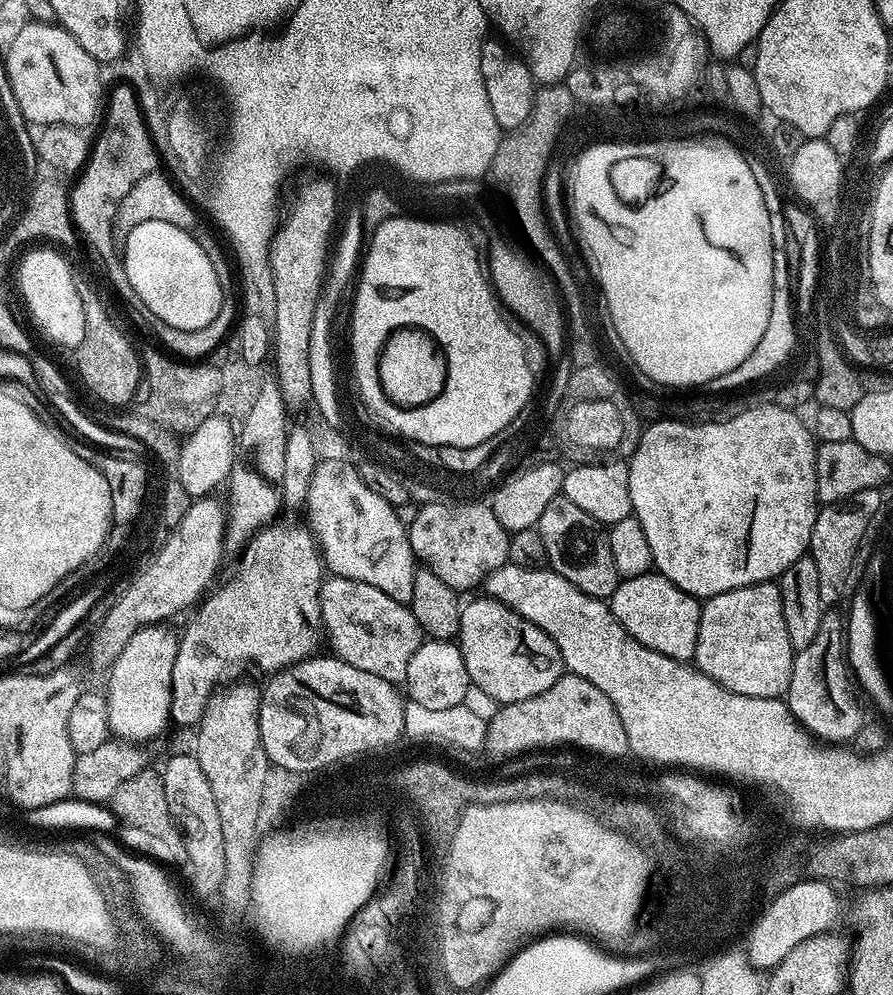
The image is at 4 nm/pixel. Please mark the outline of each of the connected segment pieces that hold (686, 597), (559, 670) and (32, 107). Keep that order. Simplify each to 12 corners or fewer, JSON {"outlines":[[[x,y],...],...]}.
{"outlines":[[[659,574],[620,580],[614,618],[666,658],[696,655],[701,601]],[[487,594],[460,610],[468,679],[497,705],[550,690],[558,646]],[[29,22],[2,62],[26,121],[89,126],[101,65]]]}

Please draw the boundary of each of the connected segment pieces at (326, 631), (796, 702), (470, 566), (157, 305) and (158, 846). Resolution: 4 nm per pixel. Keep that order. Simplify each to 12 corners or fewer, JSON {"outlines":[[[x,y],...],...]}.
{"outlines":[[[329,575],[320,623],[339,660],[407,681],[420,627],[378,586]],[[825,611],[795,653],[786,703],[813,737],[852,742],[866,723],[846,629]],[[425,503],[412,553],[464,594],[509,563],[484,504]],[[144,222],[123,250],[158,318],[202,330],[222,306],[191,231]],[[152,766],[114,790],[110,809],[161,865],[182,865],[184,837]]]}

